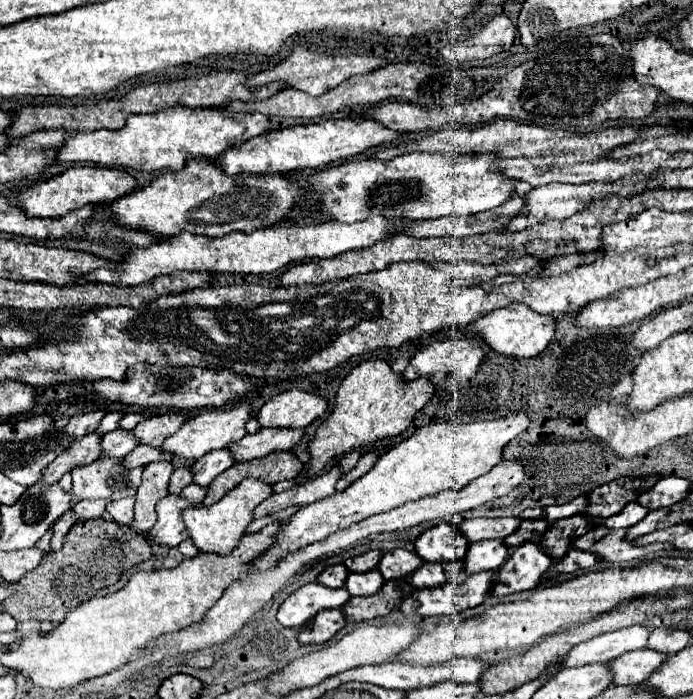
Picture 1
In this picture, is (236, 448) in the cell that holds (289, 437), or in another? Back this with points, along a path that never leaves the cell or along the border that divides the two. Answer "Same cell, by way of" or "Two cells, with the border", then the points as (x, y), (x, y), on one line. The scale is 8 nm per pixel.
Same cell, by way of (245, 452)

